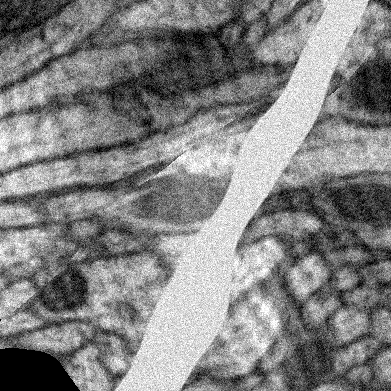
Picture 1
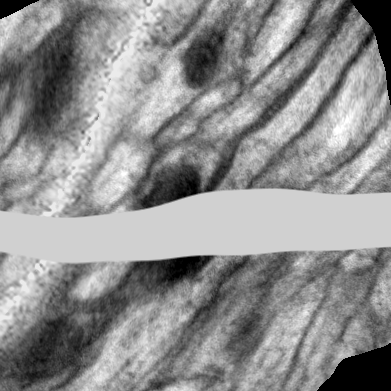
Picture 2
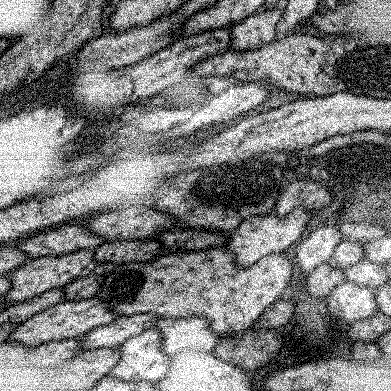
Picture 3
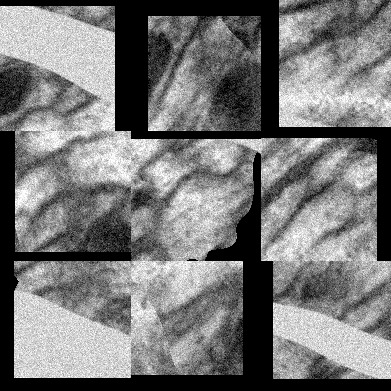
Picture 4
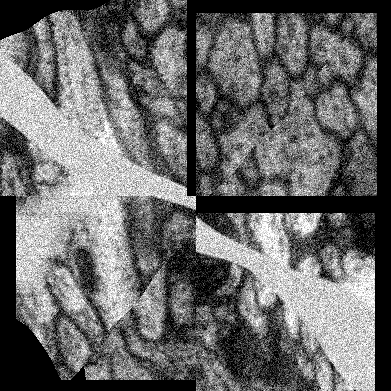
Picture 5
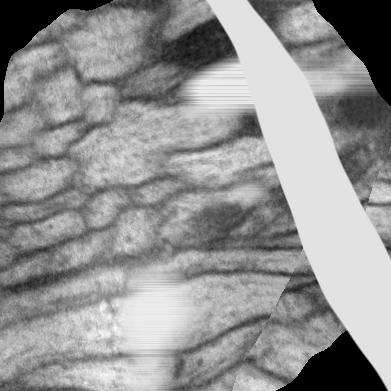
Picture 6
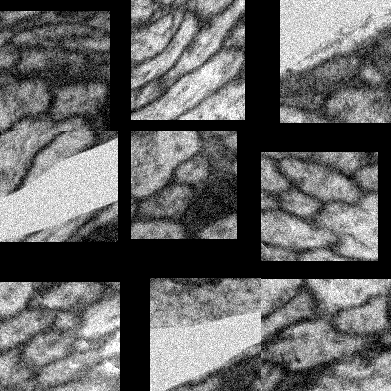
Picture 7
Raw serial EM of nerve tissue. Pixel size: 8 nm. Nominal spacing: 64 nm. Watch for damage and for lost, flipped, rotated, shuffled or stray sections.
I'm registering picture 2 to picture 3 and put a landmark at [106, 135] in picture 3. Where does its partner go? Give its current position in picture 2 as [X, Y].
[281, 260]

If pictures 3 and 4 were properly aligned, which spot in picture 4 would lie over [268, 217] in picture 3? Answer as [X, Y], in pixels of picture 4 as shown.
[26, 122]

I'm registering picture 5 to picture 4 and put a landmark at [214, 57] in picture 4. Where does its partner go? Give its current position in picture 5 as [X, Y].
[205, 361]

